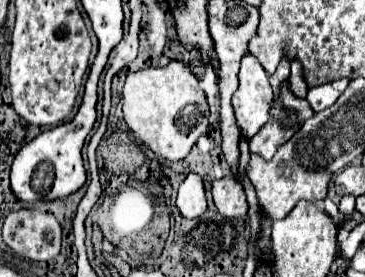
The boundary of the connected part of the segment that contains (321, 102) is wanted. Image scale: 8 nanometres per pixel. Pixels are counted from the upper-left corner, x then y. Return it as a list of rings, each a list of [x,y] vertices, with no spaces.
[[[341,78],[341,80],[335,80],[335,82],[329,82],[329,84],[321,84],[321,86],[315,86],[307,92],[307,102],[311,106],[313,112],[319,112],[319,110],[325,110],[329,108],[337,98],[339,94],[347,88],[349,80],[347,78]]]

